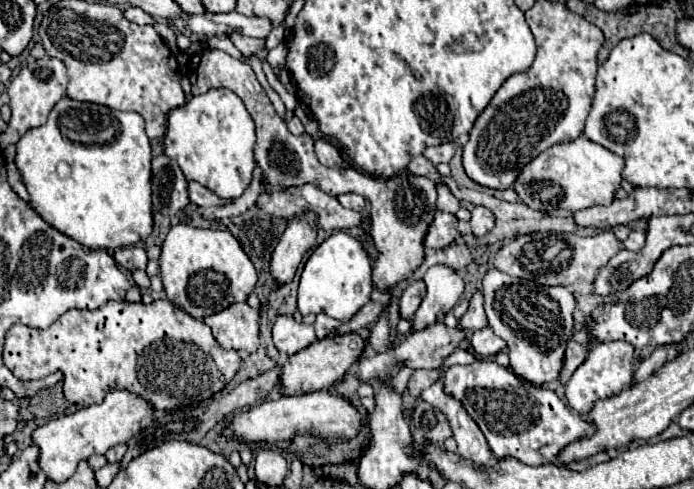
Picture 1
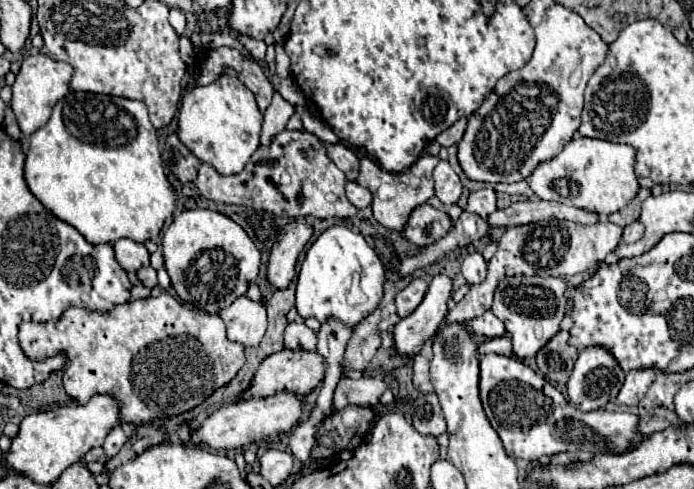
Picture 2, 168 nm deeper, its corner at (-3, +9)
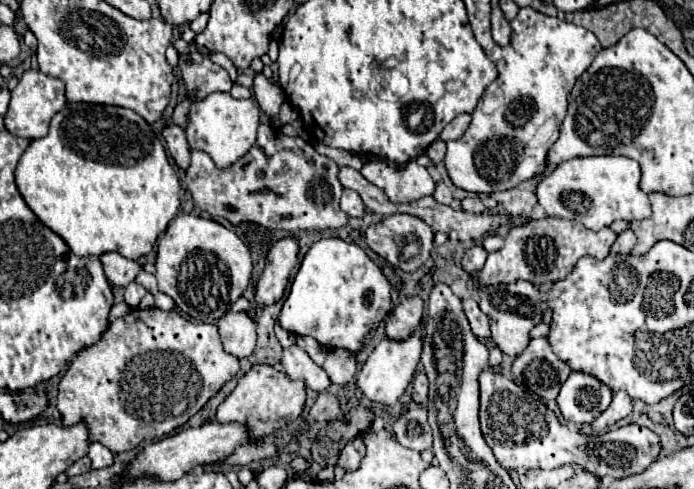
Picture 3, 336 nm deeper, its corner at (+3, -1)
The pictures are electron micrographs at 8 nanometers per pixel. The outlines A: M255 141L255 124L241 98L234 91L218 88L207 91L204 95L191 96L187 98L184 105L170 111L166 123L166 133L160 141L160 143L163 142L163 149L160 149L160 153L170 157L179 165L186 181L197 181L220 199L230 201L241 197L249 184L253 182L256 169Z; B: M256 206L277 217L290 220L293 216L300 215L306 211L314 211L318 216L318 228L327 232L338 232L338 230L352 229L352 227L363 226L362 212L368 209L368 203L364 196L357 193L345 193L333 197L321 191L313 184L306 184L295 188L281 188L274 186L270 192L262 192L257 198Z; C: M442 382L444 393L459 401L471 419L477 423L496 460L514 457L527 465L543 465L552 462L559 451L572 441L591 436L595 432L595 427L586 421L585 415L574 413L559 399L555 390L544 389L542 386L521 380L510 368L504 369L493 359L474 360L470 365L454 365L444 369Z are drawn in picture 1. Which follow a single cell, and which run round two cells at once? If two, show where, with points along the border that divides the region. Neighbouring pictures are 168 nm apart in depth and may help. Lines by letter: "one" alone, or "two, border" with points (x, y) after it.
A: one
B: two, border (336, 199), (346, 208), (352, 208), (361, 213)
C: one

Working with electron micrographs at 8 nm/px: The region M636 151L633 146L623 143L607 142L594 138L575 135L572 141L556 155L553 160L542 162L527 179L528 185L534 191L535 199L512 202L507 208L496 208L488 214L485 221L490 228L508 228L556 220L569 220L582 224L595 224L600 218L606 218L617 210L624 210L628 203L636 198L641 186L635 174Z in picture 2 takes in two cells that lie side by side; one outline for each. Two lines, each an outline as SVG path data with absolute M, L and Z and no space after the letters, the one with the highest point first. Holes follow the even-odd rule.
M575 135L572 141L566 144L566 147L553 160L539 164L527 182L537 199L561 202L565 206L592 211L598 217L606 218L617 210L624 210L641 190L638 183L639 176L635 174L635 164L636 151L633 146Z
M528 199L512 202L507 208L496 208L488 214L485 221L490 228L508 228L556 220L569 220L582 224L595 224L600 217L592 211L580 210L576 207L565 206L561 202L542 199Z

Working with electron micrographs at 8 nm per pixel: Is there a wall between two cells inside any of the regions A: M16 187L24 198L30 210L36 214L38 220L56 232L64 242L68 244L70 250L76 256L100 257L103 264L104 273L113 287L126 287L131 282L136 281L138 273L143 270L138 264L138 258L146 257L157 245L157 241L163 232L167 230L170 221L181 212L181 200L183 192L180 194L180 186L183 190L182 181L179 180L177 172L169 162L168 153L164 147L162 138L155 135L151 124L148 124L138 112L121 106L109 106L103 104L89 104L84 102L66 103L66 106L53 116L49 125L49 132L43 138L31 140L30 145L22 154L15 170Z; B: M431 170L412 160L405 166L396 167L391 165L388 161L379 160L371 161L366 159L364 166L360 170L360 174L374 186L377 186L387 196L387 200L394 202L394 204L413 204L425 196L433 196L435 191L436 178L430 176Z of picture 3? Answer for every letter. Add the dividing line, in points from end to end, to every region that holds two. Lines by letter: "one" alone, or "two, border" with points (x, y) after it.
A: two, border (98, 256), (105, 251), (118, 251), (126, 257), (136, 260)
B: one

